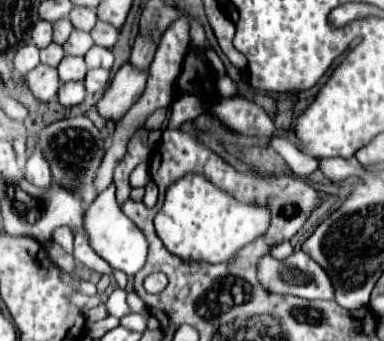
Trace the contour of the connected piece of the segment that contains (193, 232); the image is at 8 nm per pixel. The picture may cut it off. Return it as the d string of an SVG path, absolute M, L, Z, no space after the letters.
M173 183L163 207L155 215L155 229L165 247L183 261L227 263L235 255L267 233L271 211L267 205L241 203L227 191L185 191L185 185Z

